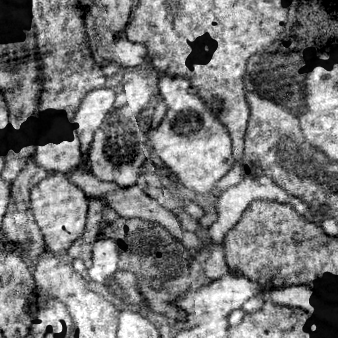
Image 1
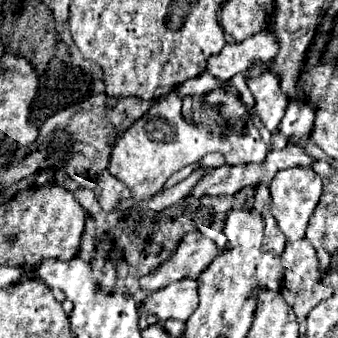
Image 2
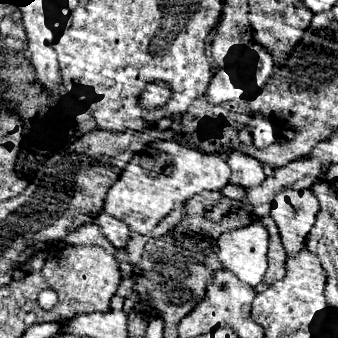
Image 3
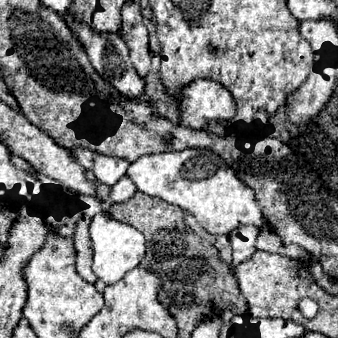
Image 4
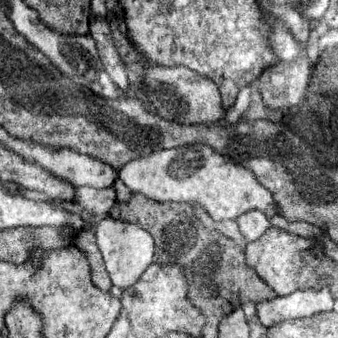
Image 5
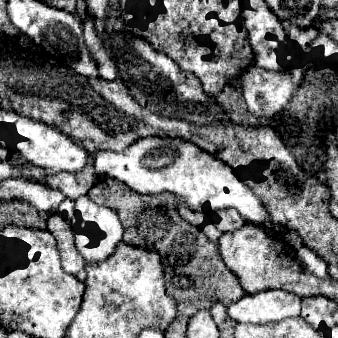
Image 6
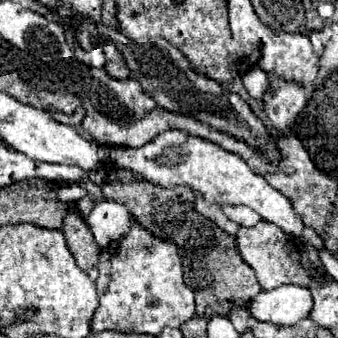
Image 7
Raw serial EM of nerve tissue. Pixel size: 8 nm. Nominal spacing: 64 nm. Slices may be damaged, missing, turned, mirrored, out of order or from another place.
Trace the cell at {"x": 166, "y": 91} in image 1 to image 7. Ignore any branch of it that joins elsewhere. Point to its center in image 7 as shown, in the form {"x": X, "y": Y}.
{"x": 173, "y": 159}

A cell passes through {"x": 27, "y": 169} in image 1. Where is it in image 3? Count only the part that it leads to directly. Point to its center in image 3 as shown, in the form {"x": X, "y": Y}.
{"x": 333, "y": 239}

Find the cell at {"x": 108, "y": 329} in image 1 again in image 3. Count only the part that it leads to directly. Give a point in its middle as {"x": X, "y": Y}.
{"x": 292, "y": 311}

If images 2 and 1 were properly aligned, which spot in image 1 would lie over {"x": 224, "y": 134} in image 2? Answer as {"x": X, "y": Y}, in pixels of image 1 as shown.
{"x": 132, "y": 152}

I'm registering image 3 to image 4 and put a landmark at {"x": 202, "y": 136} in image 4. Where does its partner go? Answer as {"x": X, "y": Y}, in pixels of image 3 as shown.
{"x": 161, "y": 132}

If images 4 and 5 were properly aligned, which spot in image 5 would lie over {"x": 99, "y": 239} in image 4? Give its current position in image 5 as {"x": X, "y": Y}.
{"x": 107, "y": 249}

